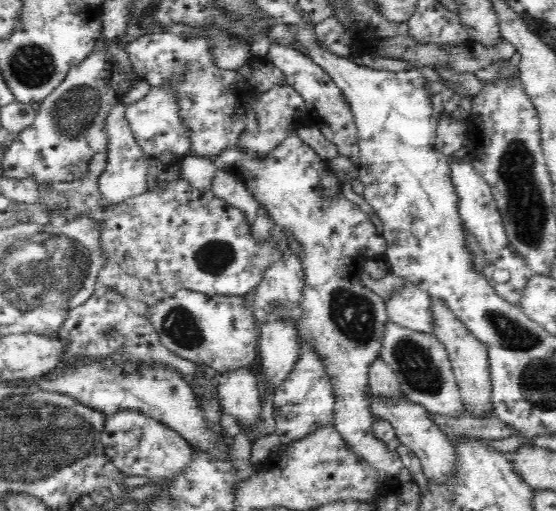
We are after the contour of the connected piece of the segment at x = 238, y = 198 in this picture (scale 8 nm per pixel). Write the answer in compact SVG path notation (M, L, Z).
M218 168L211 181L210 189L214 195L224 199L227 204L231 204L245 212L249 225L254 223L260 204L248 192L244 183L238 180L232 173Z

